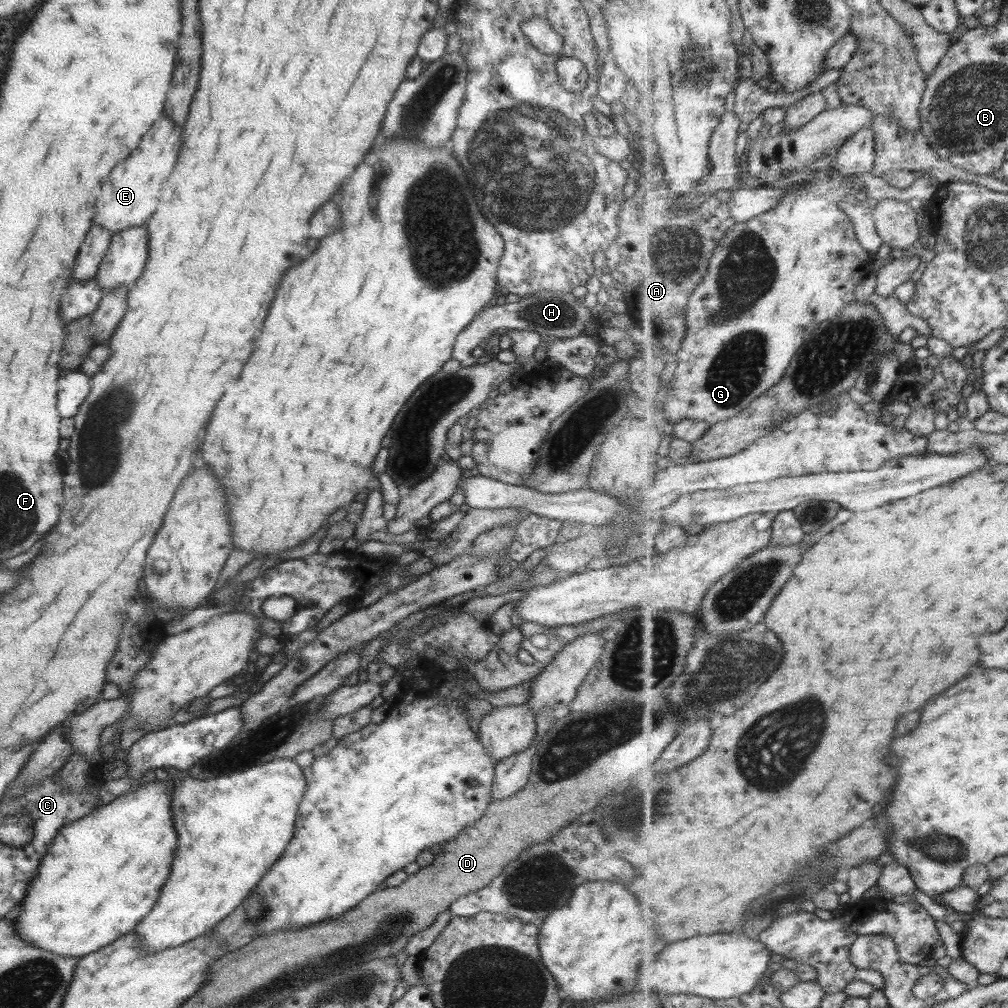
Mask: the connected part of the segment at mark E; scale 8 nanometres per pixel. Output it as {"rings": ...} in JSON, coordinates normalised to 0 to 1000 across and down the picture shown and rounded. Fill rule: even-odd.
{"rings":[[[162,113],[138,137],[136,147],[128,153],[128,157],[116,163],[110,169],[108,177],[100,183],[100,194],[96,196],[92,220],[108,227],[111,232],[126,225],[146,222],[154,210],[160,181],[174,167],[178,145],[180,145],[180,127]]]}

